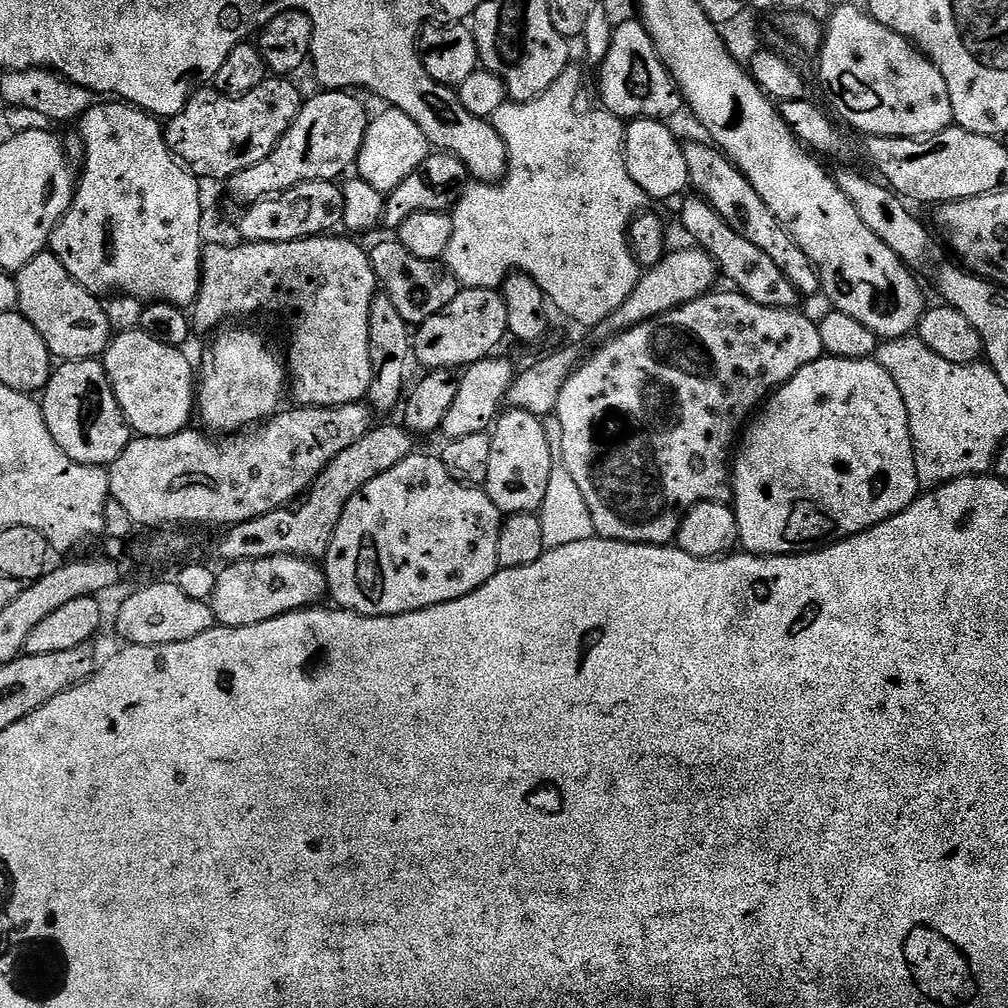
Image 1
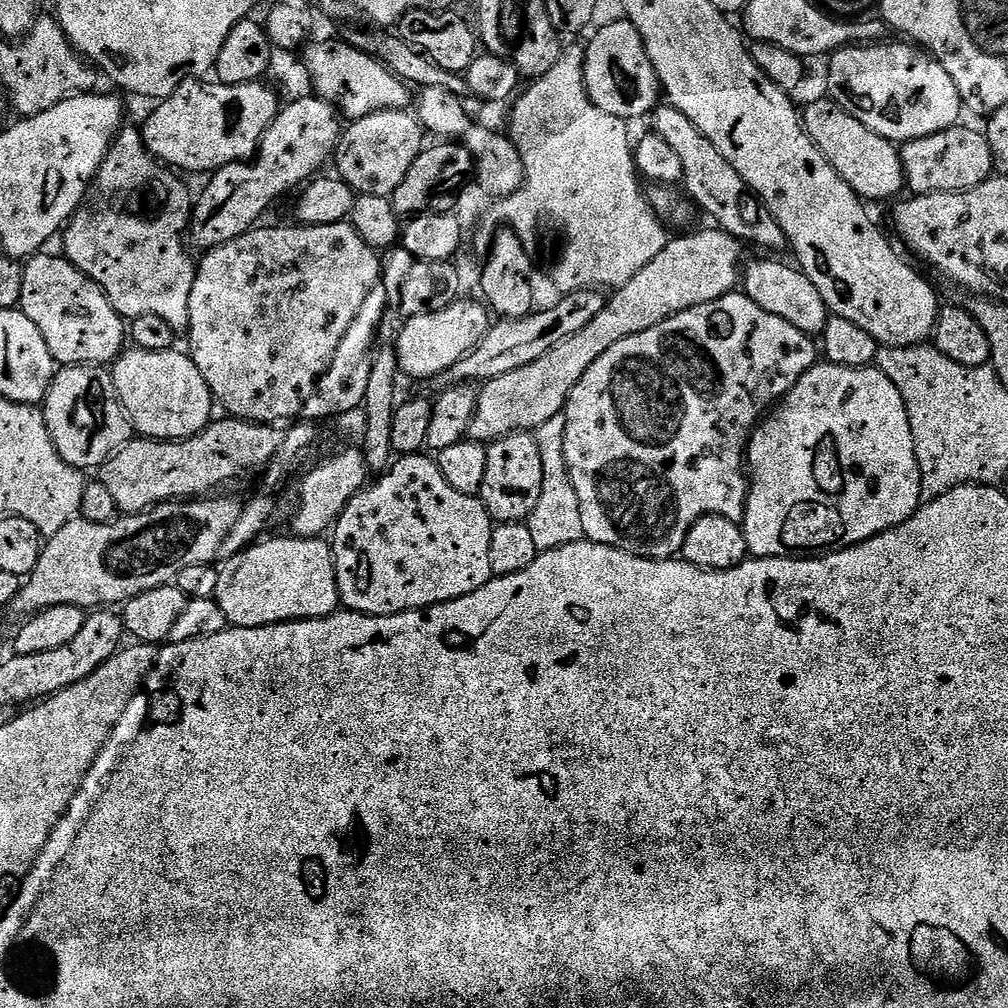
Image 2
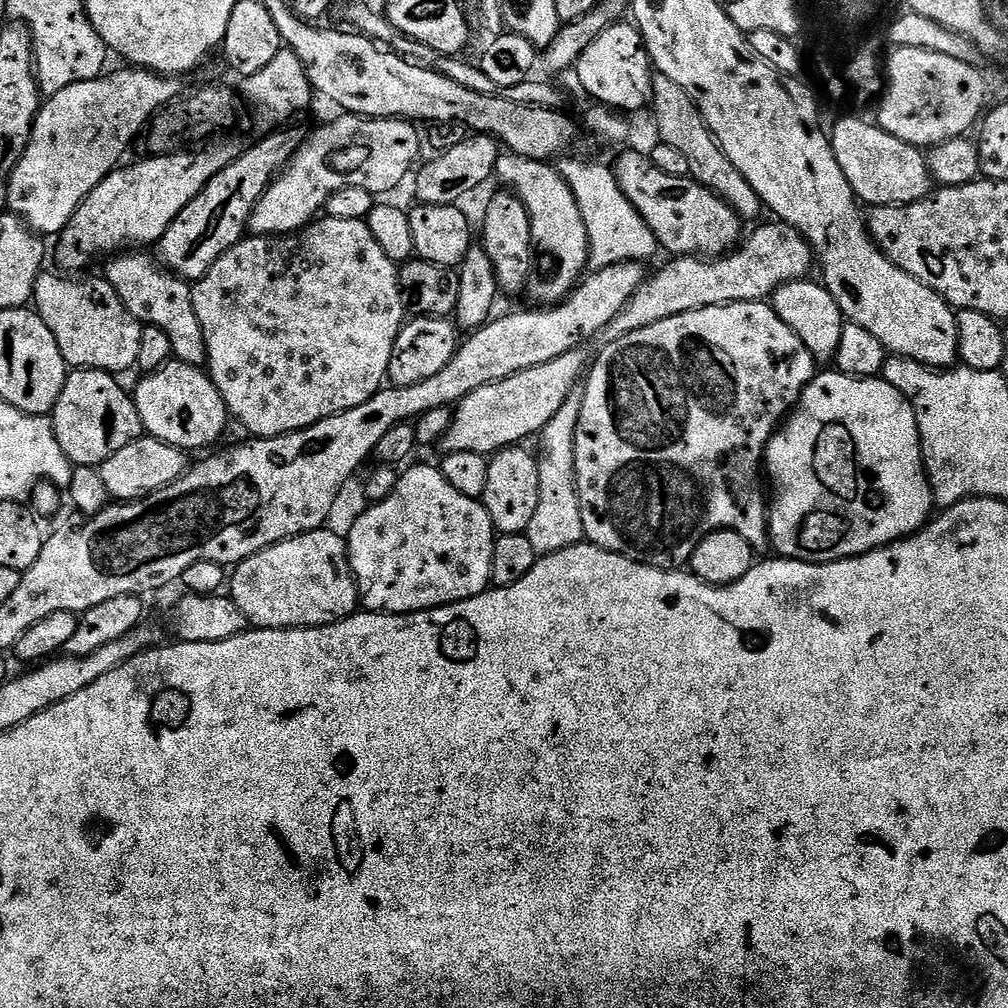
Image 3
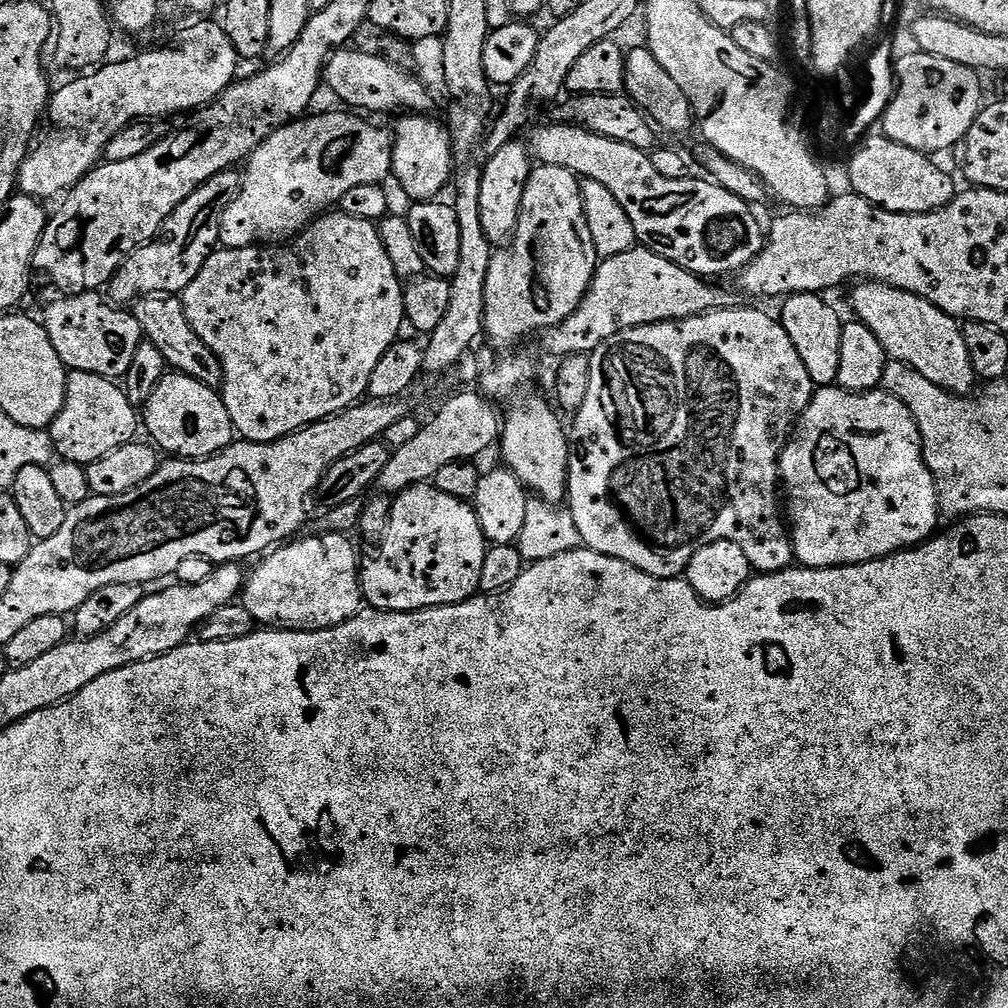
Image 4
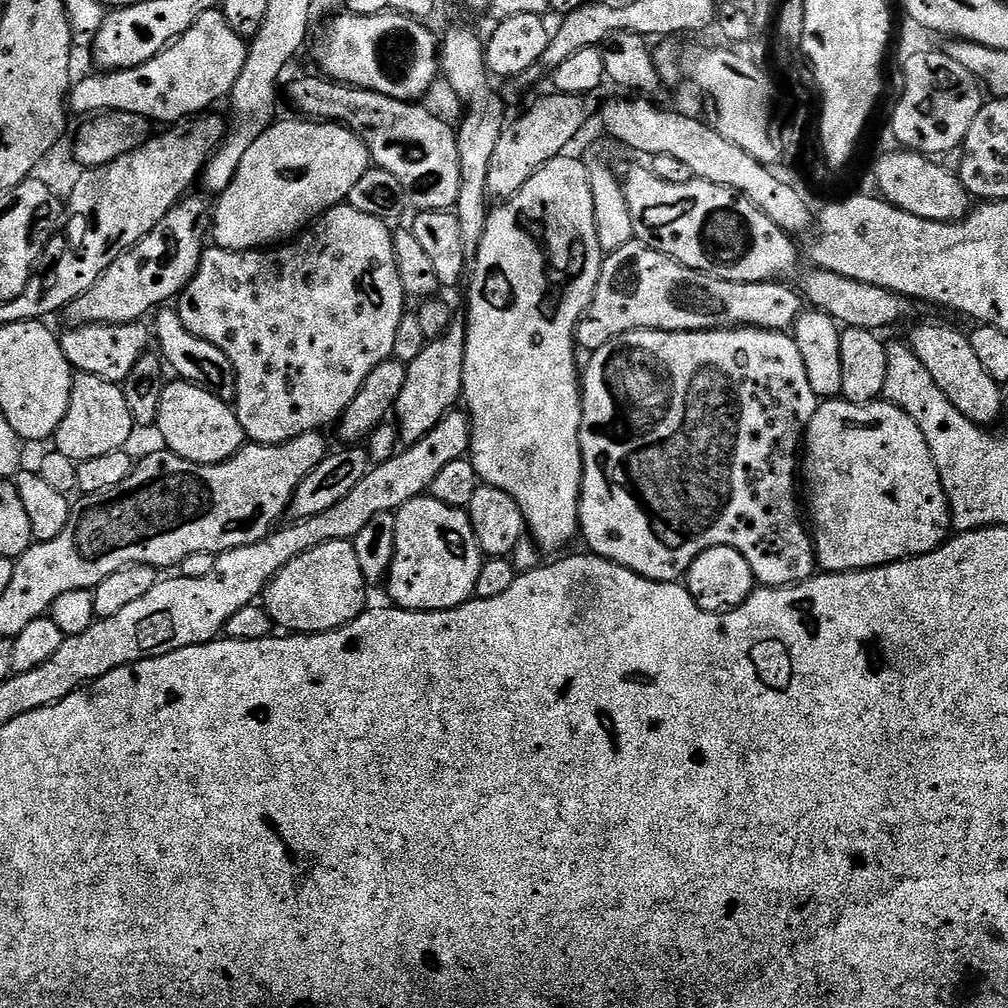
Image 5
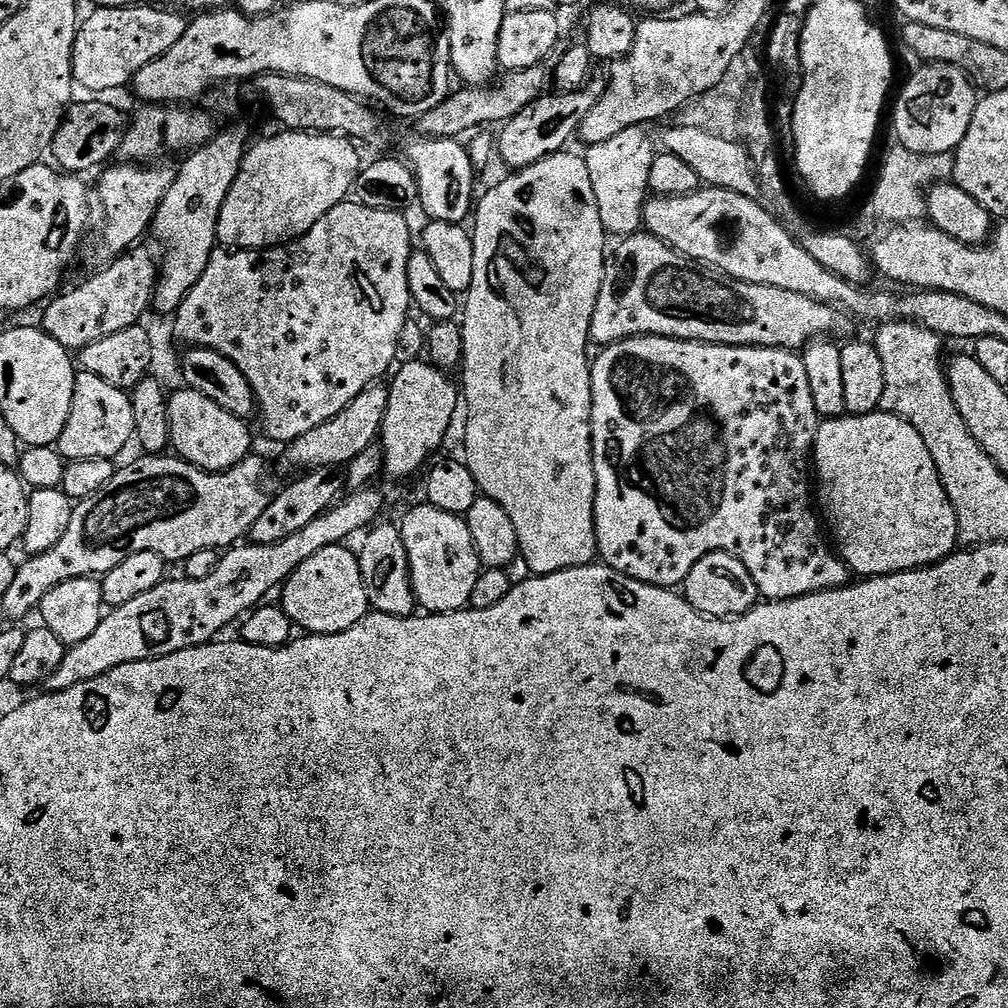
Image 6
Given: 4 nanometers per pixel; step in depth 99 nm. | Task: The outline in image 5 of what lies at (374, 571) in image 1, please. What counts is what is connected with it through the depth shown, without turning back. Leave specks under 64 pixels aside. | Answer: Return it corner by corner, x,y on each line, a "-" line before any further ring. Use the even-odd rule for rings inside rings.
425,494
406,502
406,506
402,506
394,515
396,553
386,581
386,589
388,588
389,594
392,595
391,603
397,608
405,608
411,612
441,612
467,604
473,599
485,557
478,546
478,538
474,538
474,526
467,511
446,506
446,502
438,502
431,494

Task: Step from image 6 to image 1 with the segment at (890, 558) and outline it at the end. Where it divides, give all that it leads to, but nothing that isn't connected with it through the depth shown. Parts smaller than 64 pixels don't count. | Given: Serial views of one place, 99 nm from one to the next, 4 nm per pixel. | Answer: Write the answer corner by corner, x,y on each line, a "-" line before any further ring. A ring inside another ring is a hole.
825,355
812,364
802,366
802,370
794,374
794,378
787,380
781,388
776,389
768,397
755,419
747,425
735,449
734,463
730,468
730,500
734,505
738,522
740,544
745,553
758,556
798,556
826,548
830,544
836,544
840,540
865,532
868,528
894,518
894,514
909,508
921,492
922,485
916,473
916,455
912,449
912,435
908,429
906,402
902,402
902,394
898,394
898,386
894,386
894,378
890,378
888,371
872,358
840,360
836,356

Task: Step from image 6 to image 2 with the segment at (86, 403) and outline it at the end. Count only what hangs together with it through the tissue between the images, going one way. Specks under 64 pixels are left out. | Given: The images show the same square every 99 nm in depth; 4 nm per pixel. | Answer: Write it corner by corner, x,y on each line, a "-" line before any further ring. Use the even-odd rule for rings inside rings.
100,366
61,367
44,395
42,411
58,454
72,468
99,469
134,436
132,422
118,398
111,371

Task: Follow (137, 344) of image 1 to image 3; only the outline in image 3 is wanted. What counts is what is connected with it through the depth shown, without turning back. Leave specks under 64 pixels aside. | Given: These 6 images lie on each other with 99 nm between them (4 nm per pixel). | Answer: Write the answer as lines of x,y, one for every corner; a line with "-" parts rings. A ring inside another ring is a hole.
169,362
156,371
141,375
139,378
141,379
140,385
137,386
136,392
134,391
136,409
140,415
143,431
156,440
185,450
204,448
207,444
214,443
223,434
224,427
230,424
228,408
218,394
211,376
197,365

